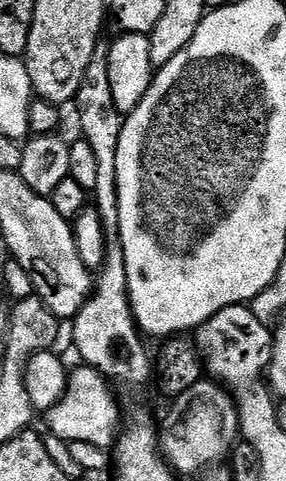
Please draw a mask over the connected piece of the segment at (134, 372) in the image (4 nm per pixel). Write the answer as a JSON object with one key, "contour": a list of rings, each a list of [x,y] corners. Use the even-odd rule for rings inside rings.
{"contour":[[[100,41],[93,53],[93,61],[89,61],[89,69],[85,69],[85,77],[81,81],[81,89],[77,89],[73,100],[73,107],[79,110],[79,127],[82,138],[87,140],[89,149],[93,149],[93,157],[97,157],[97,185],[93,192],[93,206],[99,215],[103,226],[103,232],[107,234],[107,248],[103,258],[103,266],[97,272],[97,278],[93,283],[91,296],[85,301],[85,305],[75,315],[73,320],[73,351],[80,355],[86,366],[98,371],[104,379],[112,384],[124,383],[127,387],[139,387],[143,382],[150,380],[153,375],[153,359],[147,355],[147,347],[144,336],[135,326],[135,317],[131,314],[131,302],[127,300],[127,274],[125,273],[125,253],[119,236],[121,217],[119,216],[119,190],[117,189],[117,145],[121,145],[121,129],[125,116],[113,105],[113,88],[109,86],[109,65],[107,64],[106,42]]]}

